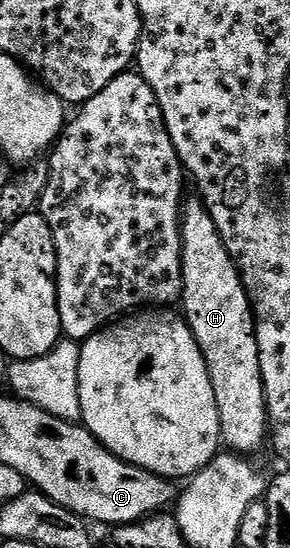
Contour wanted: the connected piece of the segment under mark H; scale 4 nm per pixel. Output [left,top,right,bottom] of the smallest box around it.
[178,197,270,456]

